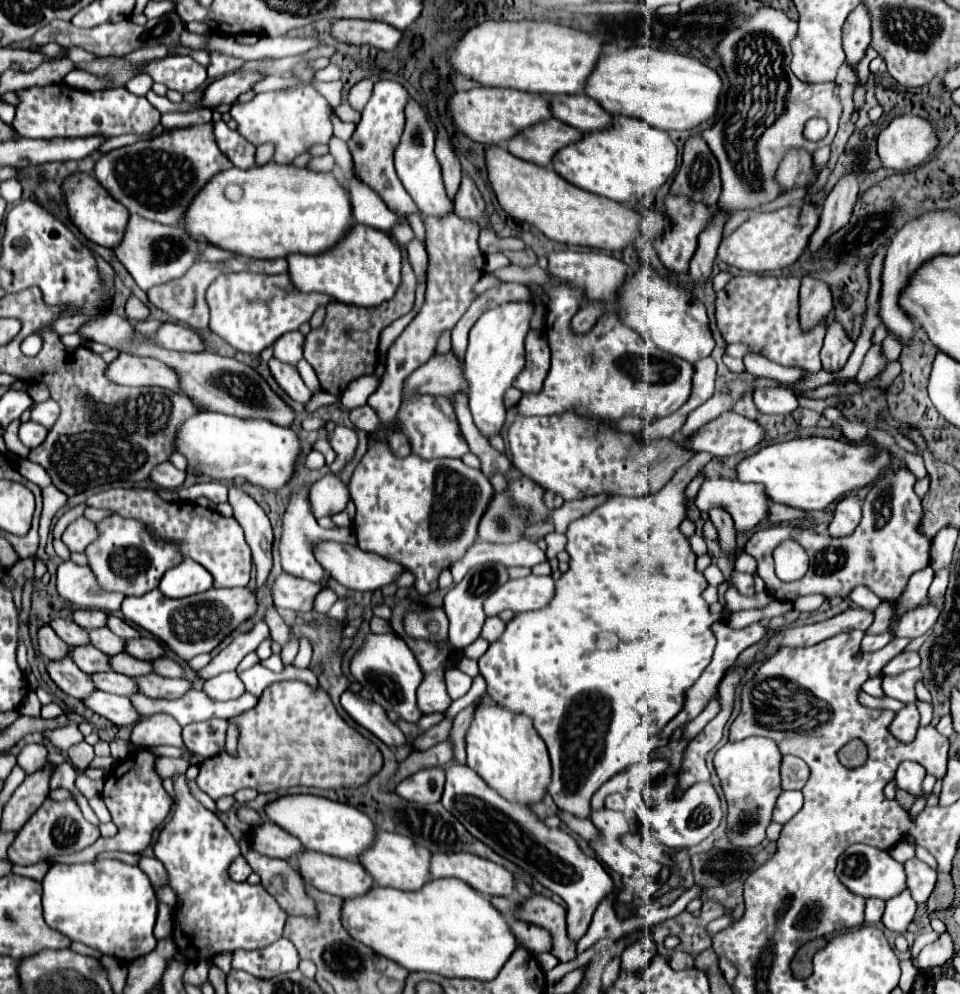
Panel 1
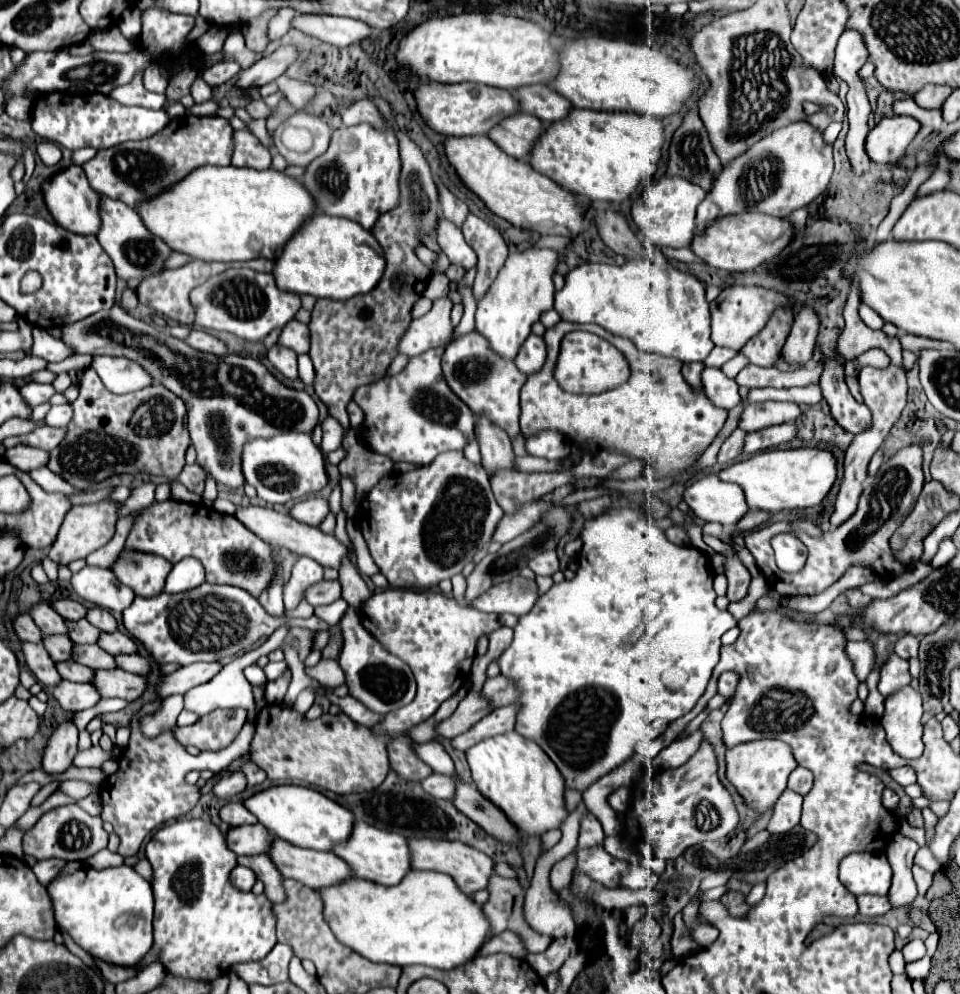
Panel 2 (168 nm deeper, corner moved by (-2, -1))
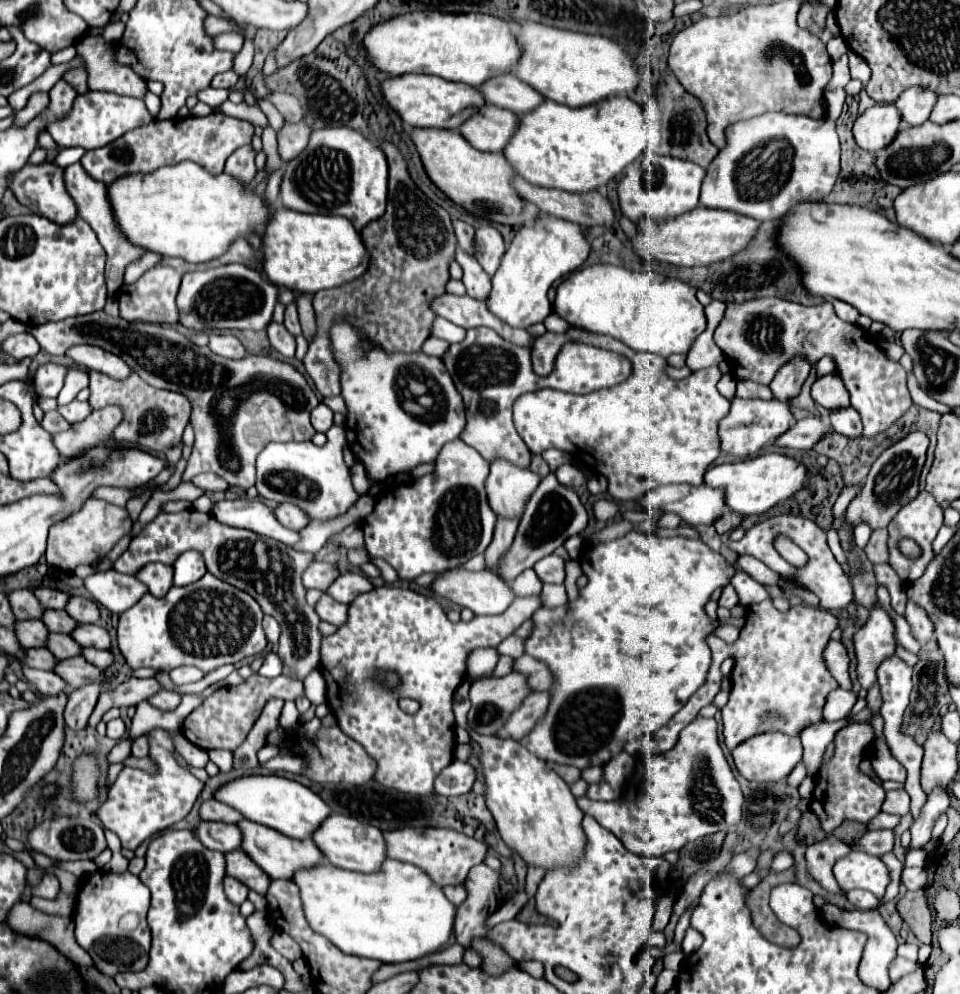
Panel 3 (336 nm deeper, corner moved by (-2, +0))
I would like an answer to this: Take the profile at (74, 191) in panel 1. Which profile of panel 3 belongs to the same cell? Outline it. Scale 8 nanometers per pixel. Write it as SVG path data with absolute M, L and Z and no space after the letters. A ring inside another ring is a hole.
M43 162L43 164L25 164L15 176L9 176L9 190L17 198L19 204L31 208L31 212L47 216L49 220L57 224L69 224L77 218L77 206L73 198L67 194L65 184L63 184L63 168L59 168L53 162Z

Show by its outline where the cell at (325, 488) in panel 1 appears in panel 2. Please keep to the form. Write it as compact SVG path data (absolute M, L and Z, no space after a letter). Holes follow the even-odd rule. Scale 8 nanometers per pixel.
M311 495L299 503L295 503L295 507L291 509L291 517L297 521L303 521L307 525L317 527L329 513L329 501L321 495Z

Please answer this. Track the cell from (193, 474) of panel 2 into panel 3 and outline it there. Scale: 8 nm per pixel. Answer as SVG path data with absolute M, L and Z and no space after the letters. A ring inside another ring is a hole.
M199 474L193 478L193 484L205 492L225 492L229 488L229 484L217 474Z

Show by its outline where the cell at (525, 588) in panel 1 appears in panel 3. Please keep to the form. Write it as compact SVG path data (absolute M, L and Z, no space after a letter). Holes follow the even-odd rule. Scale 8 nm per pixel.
M451 568L451 570L445 570L441 576L437 576L429 588L435 596L447 598L447 600L451 600L451 602L455 602L463 608L469 608L477 616L479 614L501 614L501 612L505 612L505 608L515 598L509 584L489 570L471 572L471 570L465 570L465 568Z

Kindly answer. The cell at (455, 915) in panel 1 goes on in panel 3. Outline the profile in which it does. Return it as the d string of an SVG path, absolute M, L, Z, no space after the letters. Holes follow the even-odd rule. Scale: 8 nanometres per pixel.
M385 860L381 864L381 872L361 874L343 868L335 868L331 864L321 864L321 868L305 868L305 872L297 872L293 882L299 888L301 904L309 926L331 940L341 952L365 958L377 958L381 962L407 962L427 956L429 952L439 950L453 928L455 922L455 906L445 898L441 886L437 886L421 868L415 868L407 862Z

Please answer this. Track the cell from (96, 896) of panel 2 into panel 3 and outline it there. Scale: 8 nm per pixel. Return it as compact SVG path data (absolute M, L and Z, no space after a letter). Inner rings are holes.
M99 870L81 884L81 892L75 906L75 938L77 944L93 958L95 968L107 976L117 972L137 972L147 966L151 930L147 926L151 892L131 872L111 874Z

